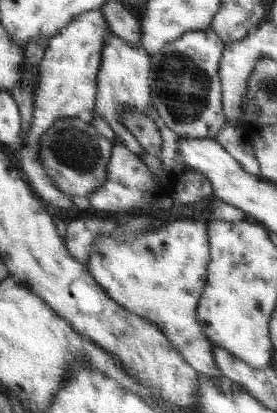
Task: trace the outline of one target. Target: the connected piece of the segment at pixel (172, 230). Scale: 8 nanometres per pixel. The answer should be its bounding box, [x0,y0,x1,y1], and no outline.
[85,219,225,379]

